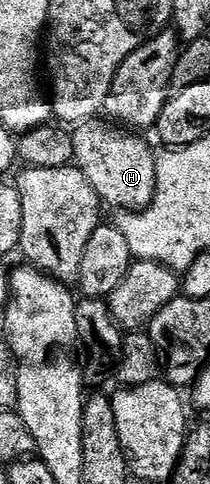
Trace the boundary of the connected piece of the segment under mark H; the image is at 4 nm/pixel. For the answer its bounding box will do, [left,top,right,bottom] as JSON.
[70,122,156,214]

